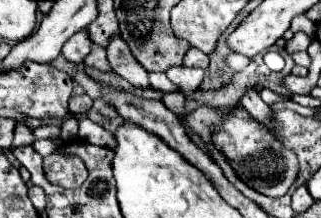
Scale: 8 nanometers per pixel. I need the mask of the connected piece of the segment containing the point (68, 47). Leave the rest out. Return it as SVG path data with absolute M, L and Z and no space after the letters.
M79 31L75 33L65 45L63 45L63 55L67 61L73 61L73 63L83 63L83 59L89 55L91 51L91 39L89 39L89 33L87 31Z

